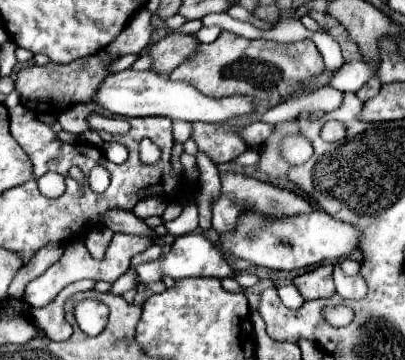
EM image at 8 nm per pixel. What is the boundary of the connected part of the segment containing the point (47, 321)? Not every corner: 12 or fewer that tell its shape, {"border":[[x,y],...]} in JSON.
{"border":[[93,280],[69,284],[47,306],[29,314],[51,340],[67,340],[71,326],[63,302],[79,290],[95,288]]}

